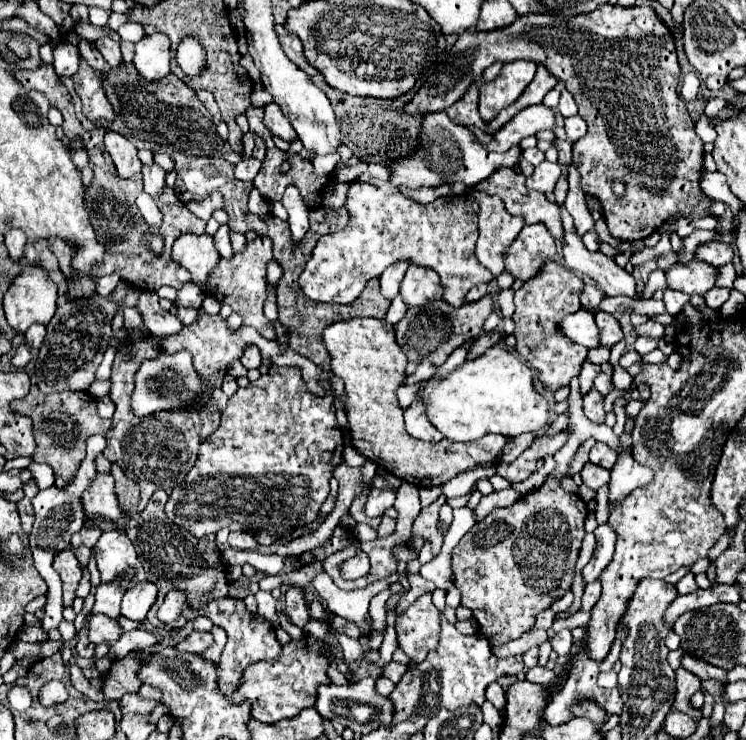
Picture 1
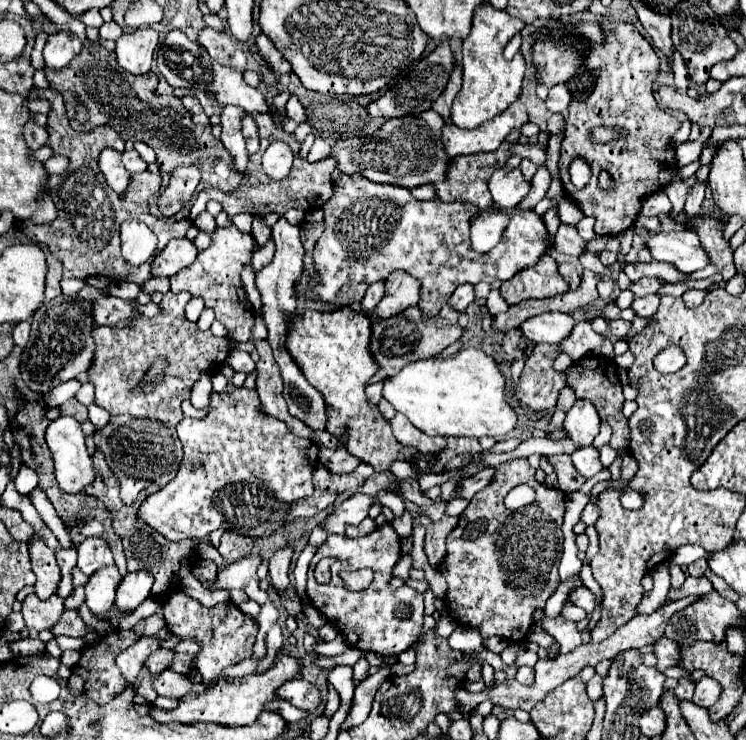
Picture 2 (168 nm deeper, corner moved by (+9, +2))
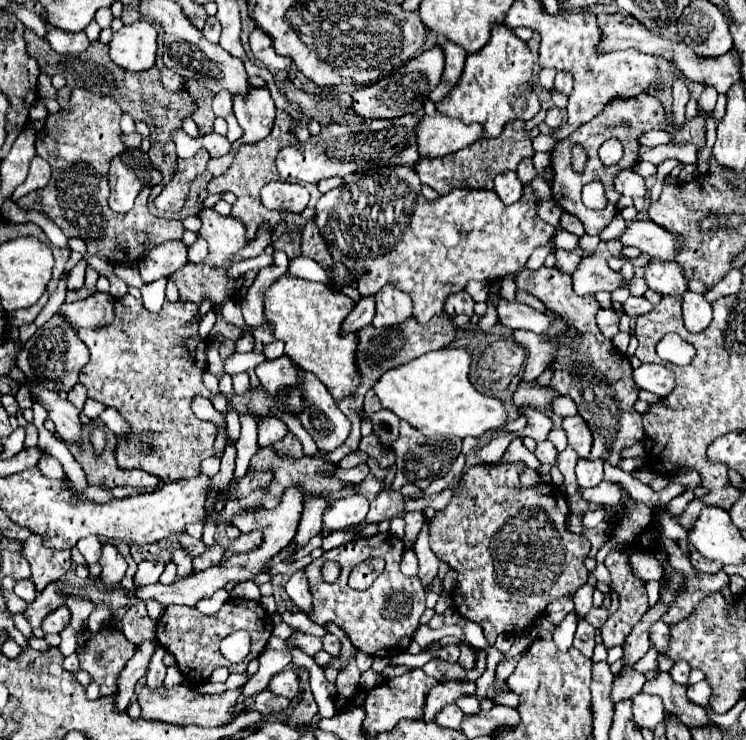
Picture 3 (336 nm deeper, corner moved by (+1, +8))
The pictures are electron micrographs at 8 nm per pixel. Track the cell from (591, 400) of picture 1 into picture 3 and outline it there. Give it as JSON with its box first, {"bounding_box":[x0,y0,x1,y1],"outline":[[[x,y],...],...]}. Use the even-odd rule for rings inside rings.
{"bounding_box":[562,415,592,457],"outline":[[[580,415],[566,417],[562,423],[562,429],[566,431],[568,443],[576,449],[576,453],[580,457],[588,457],[592,449],[592,431],[588,429],[586,421]]]}

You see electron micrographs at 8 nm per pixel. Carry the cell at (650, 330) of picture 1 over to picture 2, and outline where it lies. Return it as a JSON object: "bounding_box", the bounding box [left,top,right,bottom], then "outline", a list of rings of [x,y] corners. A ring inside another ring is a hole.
{"bounding_box":[608,319,630,339],"outline":[[[624,319],[610,321],[608,325],[610,325],[610,333],[612,333],[616,339],[622,339],[622,337],[626,337],[626,333],[628,333],[628,329],[630,329],[630,323],[628,323],[628,321],[624,321]]]}

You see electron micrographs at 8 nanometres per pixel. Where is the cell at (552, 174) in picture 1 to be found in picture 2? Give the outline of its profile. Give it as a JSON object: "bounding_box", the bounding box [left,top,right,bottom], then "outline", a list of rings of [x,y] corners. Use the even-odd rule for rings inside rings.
{"bounding_box":[488,167,530,208],"outline":[[[502,167],[494,172],[488,181],[494,205],[514,208],[530,191],[530,183],[524,181],[520,169]]]}

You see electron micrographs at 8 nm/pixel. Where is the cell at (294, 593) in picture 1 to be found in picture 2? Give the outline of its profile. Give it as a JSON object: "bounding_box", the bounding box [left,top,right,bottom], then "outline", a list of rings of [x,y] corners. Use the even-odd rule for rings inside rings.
{"bounding_box":[268,547,294,595],"outline":[[[282,547],[278,549],[270,561],[268,561],[268,571],[270,571],[270,579],[272,579],[272,585],[276,589],[278,595],[284,593],[284,589],[288,587],[288,571],[290,571],[290,561],[292,561],[292,553],[294,549],[292,547]]]}

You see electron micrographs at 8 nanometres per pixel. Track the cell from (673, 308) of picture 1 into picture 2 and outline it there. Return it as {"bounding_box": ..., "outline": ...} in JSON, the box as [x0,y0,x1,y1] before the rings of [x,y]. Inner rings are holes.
{"bounding_box":[630,295,660,317],"outline":[[[646,295],[646,297],[638,297],[632,301],[630,309],[638,315],[638,317],[652,317],[658,309],[660,297],[658,295]]]}

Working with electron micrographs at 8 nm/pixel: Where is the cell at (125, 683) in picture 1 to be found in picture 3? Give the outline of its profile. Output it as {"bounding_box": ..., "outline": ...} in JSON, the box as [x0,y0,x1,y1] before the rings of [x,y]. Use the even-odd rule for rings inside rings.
{"bounding_box":[78,627,136,695],"outline":[[[104,627],[100,633],[78,633],[80,667],[100,685],[100,695],[116,695],[118,677],[136,645],[114,627]]]}

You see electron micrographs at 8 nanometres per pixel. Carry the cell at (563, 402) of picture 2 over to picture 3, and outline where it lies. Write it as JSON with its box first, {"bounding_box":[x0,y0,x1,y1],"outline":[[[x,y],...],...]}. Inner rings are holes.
{"bounding_box":[552,395,576,417],"outline":[[[562,395],[562,397],[558,397],[554,403],[552,403],[552,411],[556,413],[556,415],[560,415],[560,417],[568,417],[568,415],[576,415],[576,403],[572,401],[572,397],[568,397],[568,395]]]}

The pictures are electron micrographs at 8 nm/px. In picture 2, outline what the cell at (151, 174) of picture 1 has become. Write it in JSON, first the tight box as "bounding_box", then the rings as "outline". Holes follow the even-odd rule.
{"bounding_box":[122,149,146,173],"outline":[[[126,149],[122,153],[122,163],[126,165],[126,169],[130,173],[142,173],[142,171],[146,171],[146,163],[142,161],[142,157],[138,155],[136,149]]]}

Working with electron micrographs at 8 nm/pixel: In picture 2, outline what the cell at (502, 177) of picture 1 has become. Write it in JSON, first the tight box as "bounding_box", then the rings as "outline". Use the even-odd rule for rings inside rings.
{"bounding_box":[432,139,516,207],"outline":[[[508,139],[500,145],[500,149],[492,151],[492,153],[474,153],[474,155],[462,155],[452,159],[452,167],[448,167],[448,175],[444,181],[440,183],[432,183],[436,189],[436,195],[440,201],[468,201],[474,203],[476,207],[490,207],[492,205],[492,197],[488,191],[488,179],[490,175],[504,167],[506,159],[510,157],[510,145],[516,143],[516,139]]]}

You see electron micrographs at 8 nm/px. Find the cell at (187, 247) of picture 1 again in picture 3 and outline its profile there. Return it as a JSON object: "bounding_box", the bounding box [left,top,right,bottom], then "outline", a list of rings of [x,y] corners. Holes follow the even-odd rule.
{"bounding_box":[138,241,188,283],"outline":[[[166,241],[158,249],[148,251],[140,261],[138,269],[144,283],[152,283],[160,277],[170,277],[176,269],[188,263],[188,245],[182,241]]]}

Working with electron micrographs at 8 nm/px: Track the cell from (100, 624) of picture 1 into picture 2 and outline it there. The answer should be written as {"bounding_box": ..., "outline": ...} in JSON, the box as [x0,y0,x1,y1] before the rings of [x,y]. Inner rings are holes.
{"bounding_box":[52,609,86,637],"outline":[[[64,609],[62,617],[58,623],[52,627],[54,637],[58,635],[68,635],[68,637],[84,637],[86,635],[86,625],[80,619],[80,615],[74,609]]]}

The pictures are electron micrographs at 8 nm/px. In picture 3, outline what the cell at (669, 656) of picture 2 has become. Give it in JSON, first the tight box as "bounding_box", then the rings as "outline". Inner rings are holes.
{"bounding_box":[650,621,670,655],"outline":[[[656,621],[652,627],[650,627],[650,641],[652,645],[656,647],[656,651],[660,655],[664,655],[668,643],[670,643],[670,627],[664,623],[664,621]]]}

